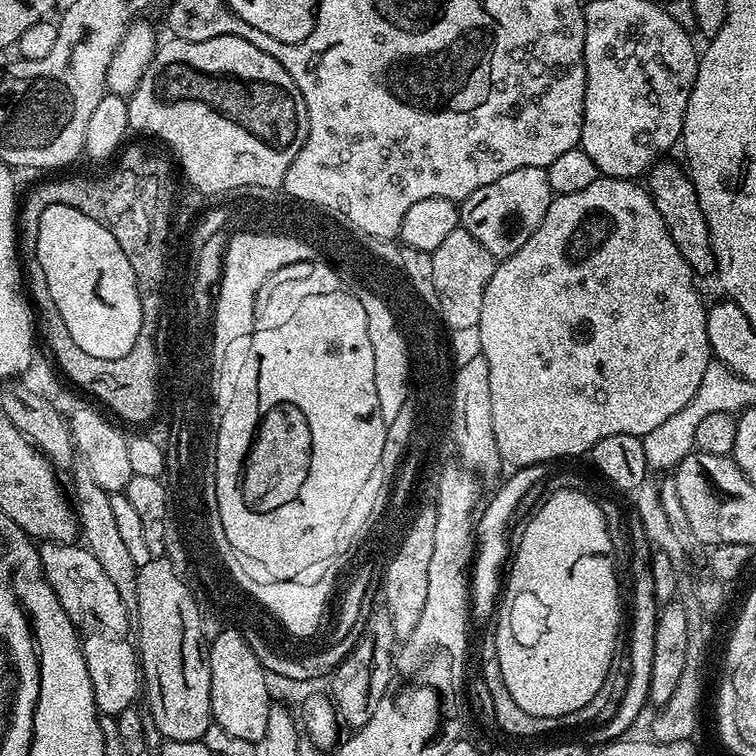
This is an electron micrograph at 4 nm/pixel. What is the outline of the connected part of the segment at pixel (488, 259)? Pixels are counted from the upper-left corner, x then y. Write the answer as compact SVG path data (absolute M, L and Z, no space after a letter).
M465 228L450 230L449 236L442 241L442 246L435 248L432 261L435 269L435 289L437 306L443 311L442 318L447 321L451 333L456 330L469 329L479 325L482 318L482 298L486 294L486 286L490 286L490 278L498 263L497 257L491 256Z

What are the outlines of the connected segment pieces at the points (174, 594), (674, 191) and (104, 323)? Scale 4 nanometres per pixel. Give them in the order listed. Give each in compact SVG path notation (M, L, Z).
M154 558L146 562L146 566L139 568L137 598L139 671L142 673L143 695L148 695L147 715L152 718L164 740L203 740L206 730L214 721L210 706L210 670L206 659L206 641L200 621L201 605L166 558Z
M657 162L646 173L646 187L658 210L674 238L674 246L678 246L678 254L686 258L690 270L697 277L713 275L716 272L714 246L710 242L710 226L706 226L706 214L702 214L702 206L698 202L698 194L685 169L676 164Z
M46 206L38 221L36 257L70 338L94 358L113 360L130 354L142 326L142 306L129 259L110 230L74 206Z

